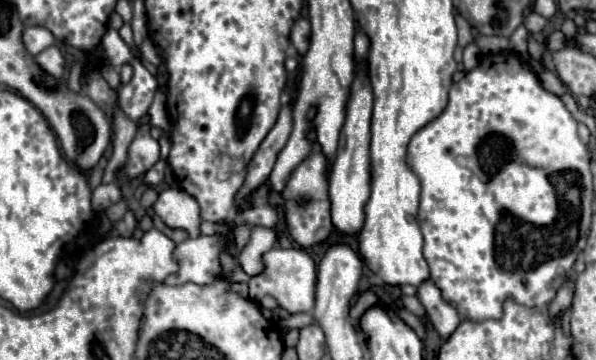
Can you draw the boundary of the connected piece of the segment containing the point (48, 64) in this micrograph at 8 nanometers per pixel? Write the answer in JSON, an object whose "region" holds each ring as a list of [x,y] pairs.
{"region":[[[47,47],[43,53],[35,55],[35,63],[45,71],[51,73],[53,77],[63,77],[65,75],[65,57],[59,51],[59,47]]]}

